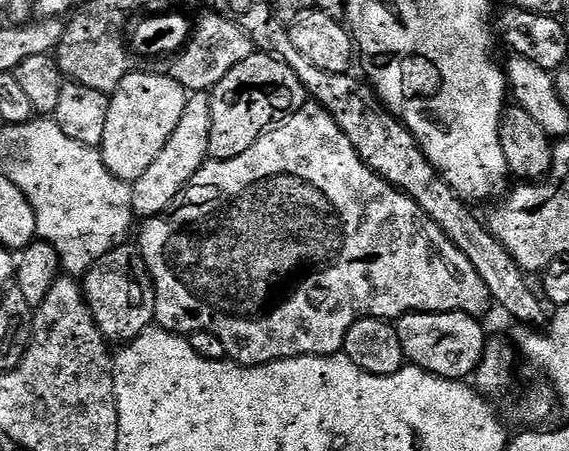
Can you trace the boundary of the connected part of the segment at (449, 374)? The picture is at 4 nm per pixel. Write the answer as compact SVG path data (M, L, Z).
M422 311L401 316L402 339L411 362L444 379L467 380L467 375L484 362L490 347L483 325L474 316L466 311Z

